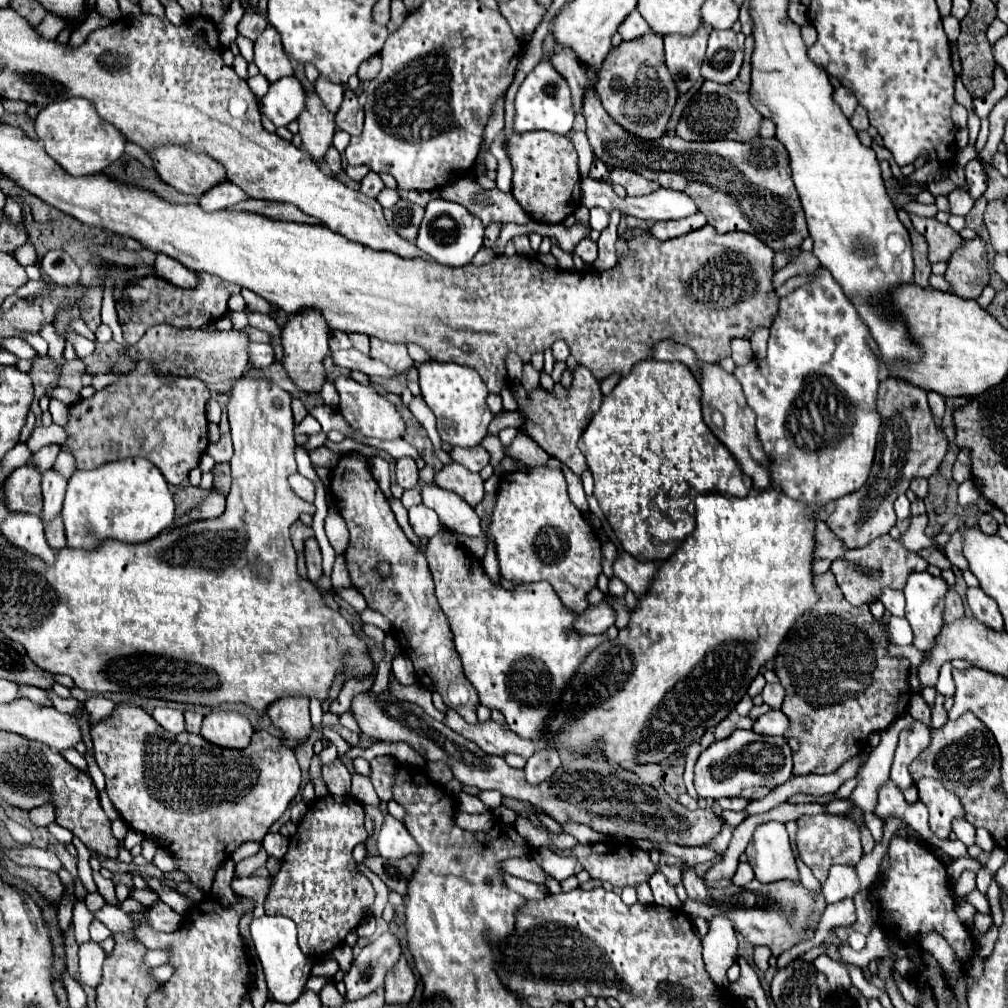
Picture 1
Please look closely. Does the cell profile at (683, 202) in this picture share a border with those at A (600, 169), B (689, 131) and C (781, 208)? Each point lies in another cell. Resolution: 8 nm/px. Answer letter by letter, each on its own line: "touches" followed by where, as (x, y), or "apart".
A: touches (597, 180)
B: apart
C: touches (682, 193)

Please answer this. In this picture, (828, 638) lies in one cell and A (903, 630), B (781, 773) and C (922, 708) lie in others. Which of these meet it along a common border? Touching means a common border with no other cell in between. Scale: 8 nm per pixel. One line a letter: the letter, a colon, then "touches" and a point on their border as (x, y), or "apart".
A: touches (887, 631)
B: touches (793, 764)
C: touches (909, 702)

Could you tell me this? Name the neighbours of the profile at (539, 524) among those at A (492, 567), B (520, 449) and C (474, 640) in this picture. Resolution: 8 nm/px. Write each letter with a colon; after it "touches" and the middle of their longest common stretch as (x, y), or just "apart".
A: touches (496, 554)
B: touches (534, 465)
C: touches (554, 592)

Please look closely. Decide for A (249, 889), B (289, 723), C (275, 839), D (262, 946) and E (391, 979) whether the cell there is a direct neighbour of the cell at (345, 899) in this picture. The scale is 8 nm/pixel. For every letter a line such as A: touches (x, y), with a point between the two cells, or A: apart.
A: touches (266, 895)
B: apart
C: touches (286, 851)
D: touches (296, 930)
E: apart

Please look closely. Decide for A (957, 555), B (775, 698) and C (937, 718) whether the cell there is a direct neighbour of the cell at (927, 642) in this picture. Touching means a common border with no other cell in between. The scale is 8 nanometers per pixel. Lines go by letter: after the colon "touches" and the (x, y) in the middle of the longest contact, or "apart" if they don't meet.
A: apart
B: apart
C: apart

